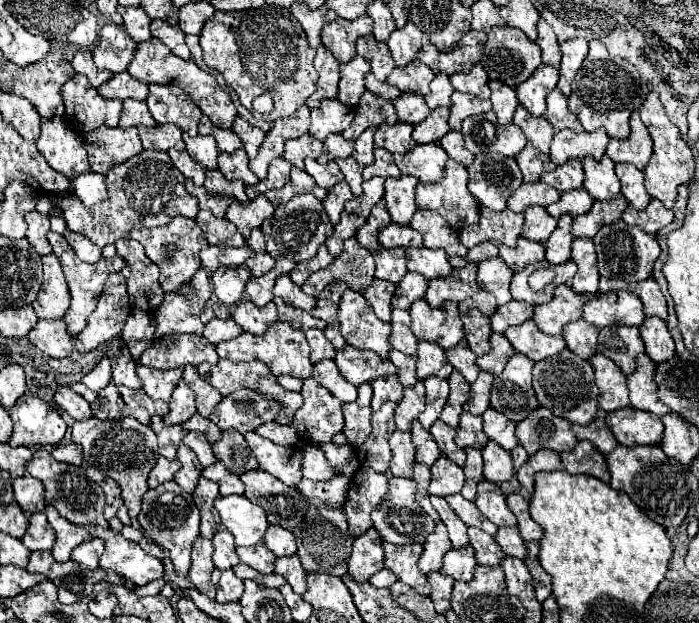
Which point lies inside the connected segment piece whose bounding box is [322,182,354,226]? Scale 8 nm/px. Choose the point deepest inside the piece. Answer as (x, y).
(333, 203)

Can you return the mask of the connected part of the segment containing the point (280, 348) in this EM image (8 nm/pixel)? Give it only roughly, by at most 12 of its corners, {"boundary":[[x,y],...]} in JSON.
{"boundary":[[276,322],[262,336],[242,332],[216,352],[264,362],[274,376],[310,378],[302,330]]}

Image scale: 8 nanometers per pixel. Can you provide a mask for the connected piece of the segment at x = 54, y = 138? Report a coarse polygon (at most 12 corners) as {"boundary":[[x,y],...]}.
{"boundary":[[62,118],[42,122],[36,148],[68,180],[90,170],[82,138]]}

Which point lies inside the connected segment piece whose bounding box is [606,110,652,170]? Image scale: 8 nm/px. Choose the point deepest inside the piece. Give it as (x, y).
(637, 148)

